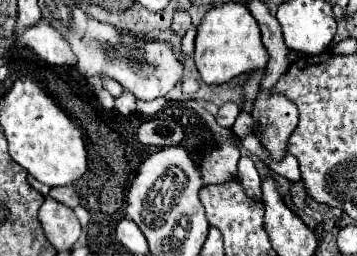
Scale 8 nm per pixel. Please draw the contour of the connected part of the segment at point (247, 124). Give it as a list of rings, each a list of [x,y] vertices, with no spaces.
[[[241,111],[232,127],[232,130],[239,138],[243,138],[252,133],[253,127],[254,121],[251,114]]]

